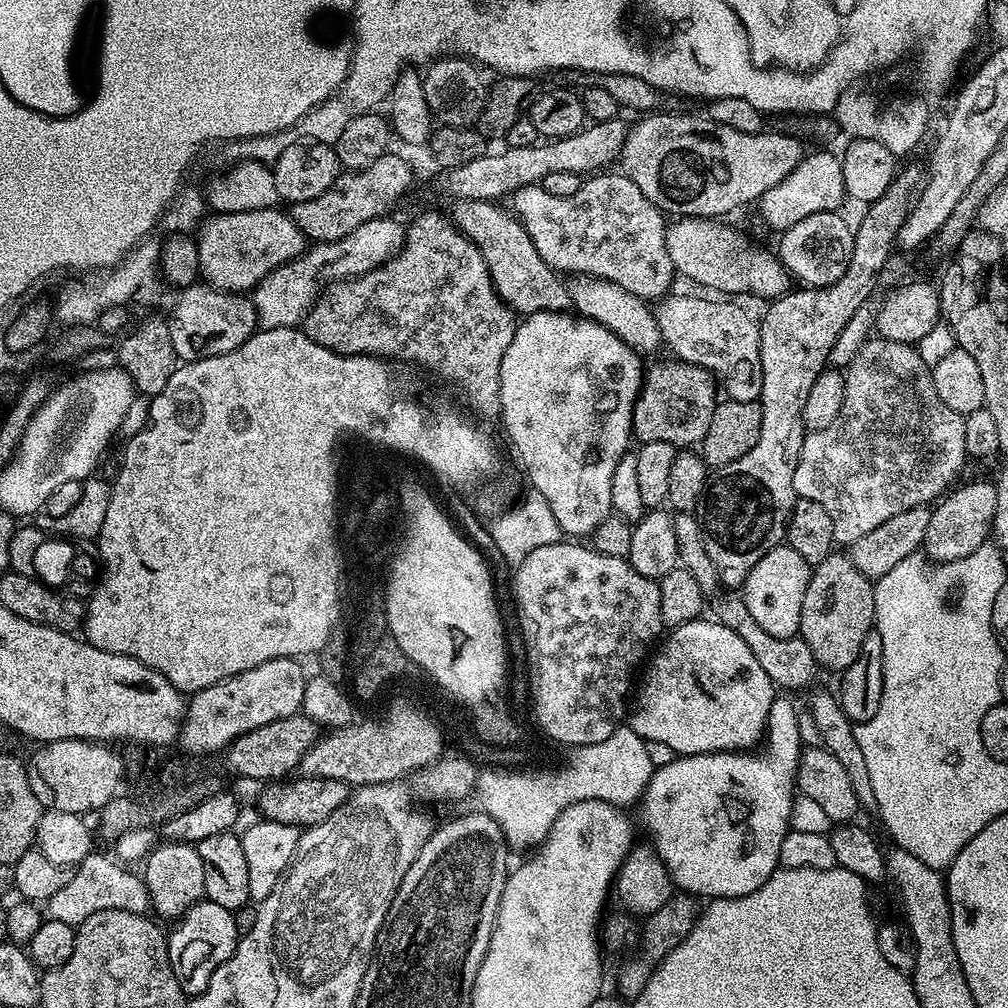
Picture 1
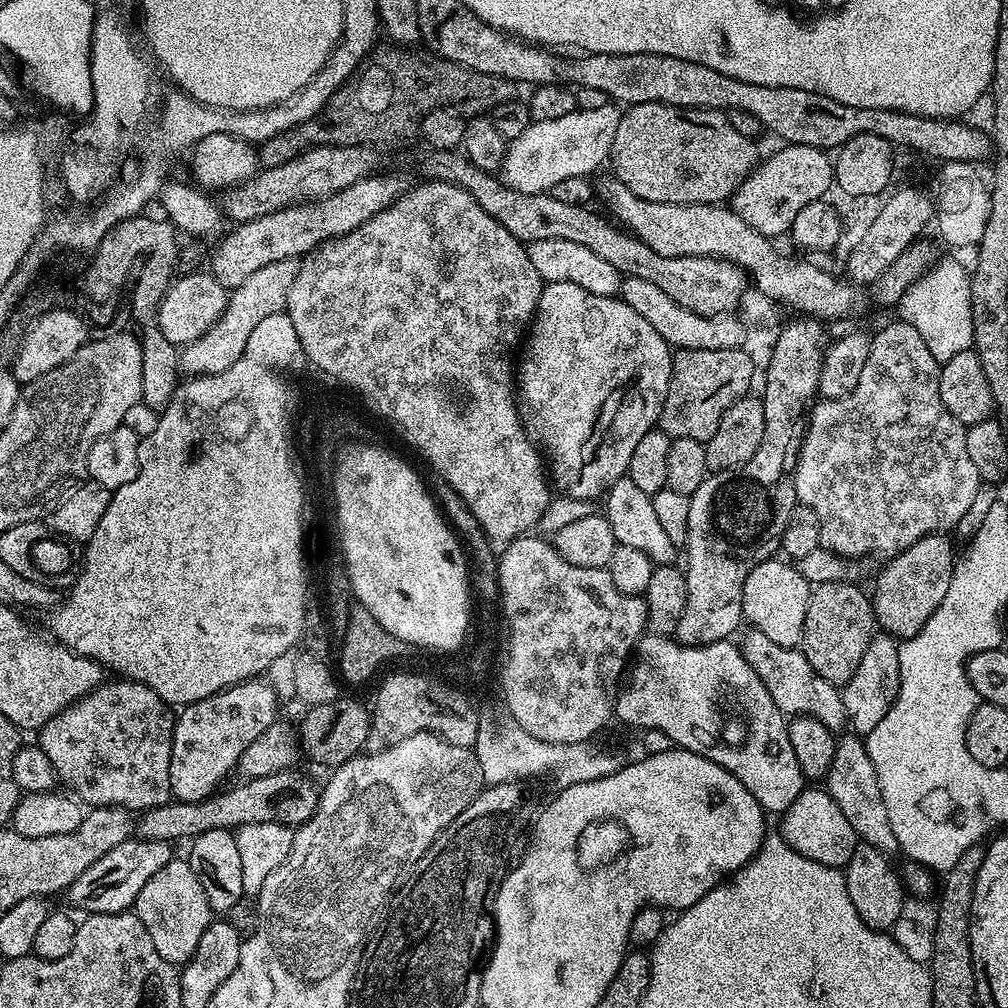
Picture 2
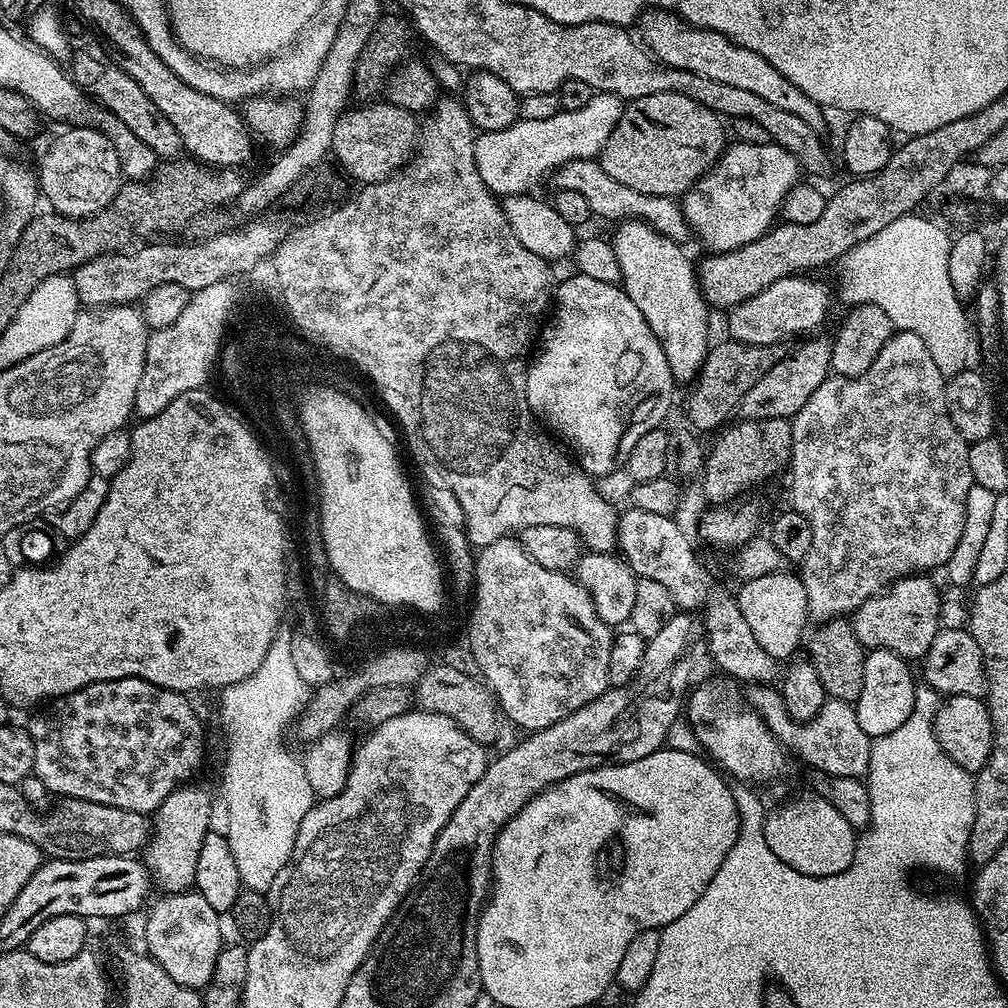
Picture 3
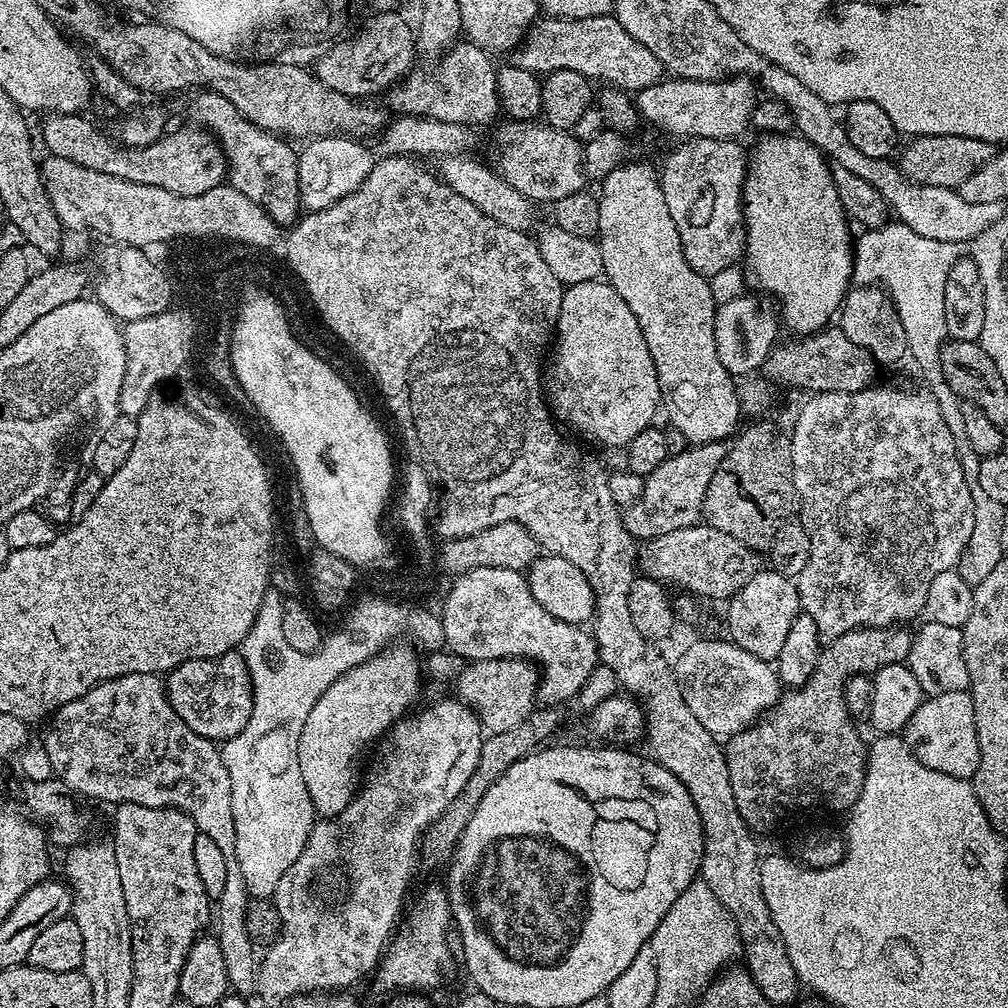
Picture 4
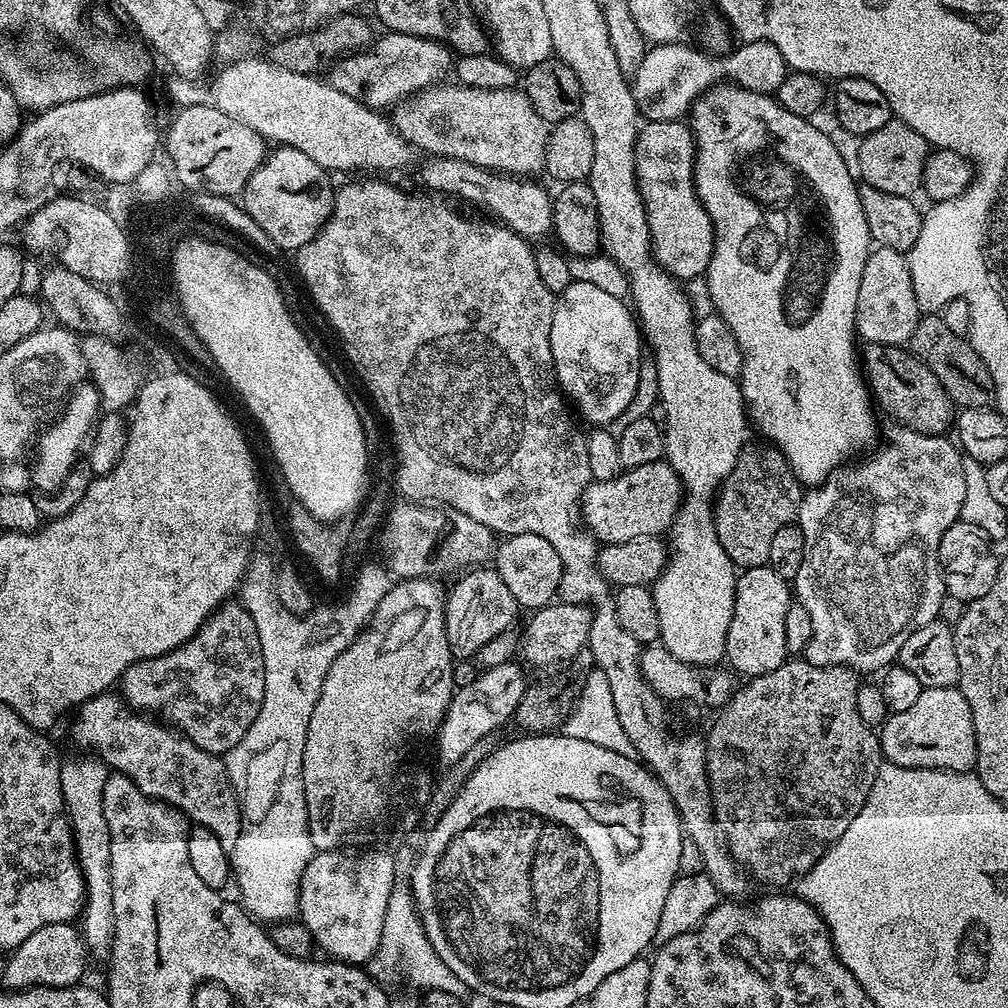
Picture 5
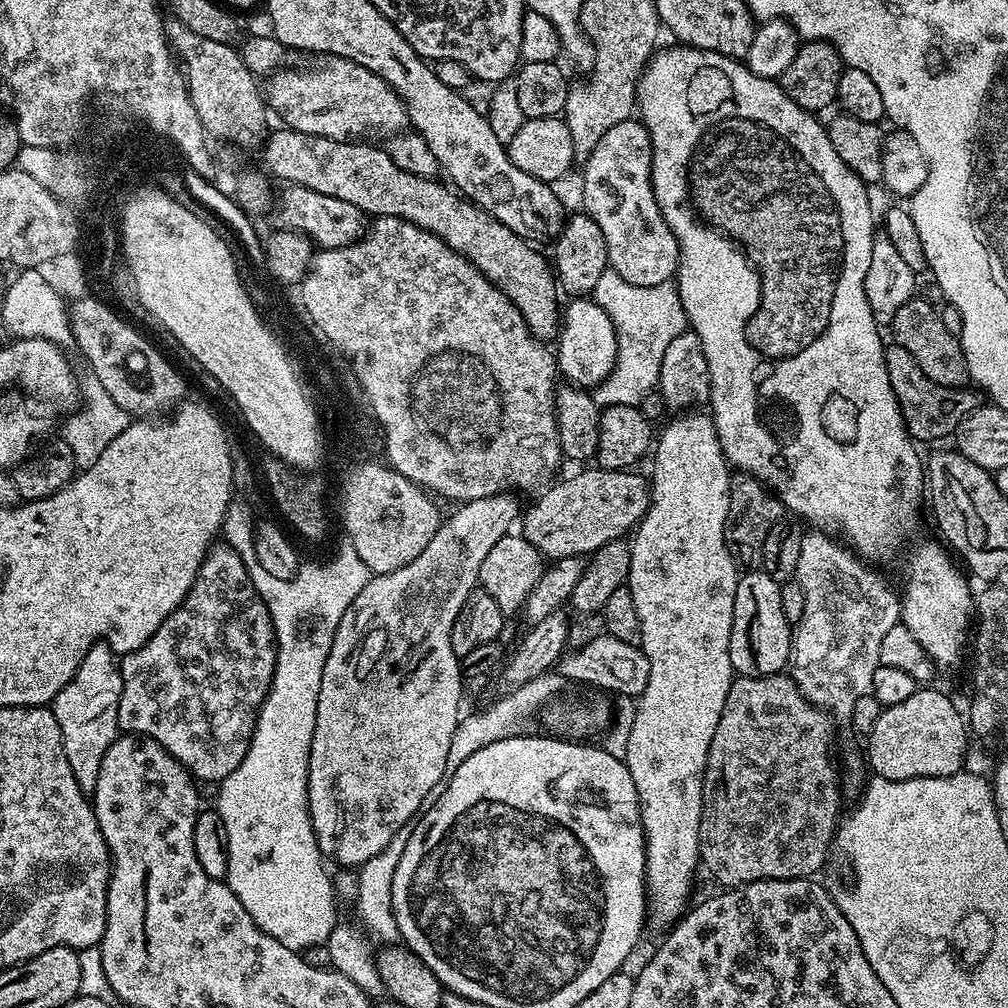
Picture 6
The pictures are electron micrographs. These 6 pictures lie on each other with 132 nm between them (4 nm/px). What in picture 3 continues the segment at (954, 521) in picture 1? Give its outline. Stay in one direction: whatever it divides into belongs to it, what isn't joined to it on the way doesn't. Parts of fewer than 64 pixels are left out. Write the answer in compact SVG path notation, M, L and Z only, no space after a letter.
M917 574L915 576L904 576L900 580L893 580L889 583L888 587L884 591L879 592L876 596L871 596L866 602L862 602L862 606L857 608L855 612L851 613L850 623L854 634L858 638L858 642L862 645L865 650L871 650L877 648L878 650L890 650L894 654L898 654L903 660L909 662L919 661L927 652L930 650L930 642L934 642L934 638L940 633L942 627L942 621L940 621L940 602L942 606L942 596L940 600L940 592L936 589L936 584L932 581L933 577L928 574Z

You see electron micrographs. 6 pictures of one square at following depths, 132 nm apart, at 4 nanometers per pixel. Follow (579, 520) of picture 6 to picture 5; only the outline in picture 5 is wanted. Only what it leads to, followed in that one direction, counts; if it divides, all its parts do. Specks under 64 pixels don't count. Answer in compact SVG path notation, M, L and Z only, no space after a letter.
M667 459L623 469L613 480L593 480L580 495L580 519L601 545L628 542L643 535L667 533L680 510L682 489Z

